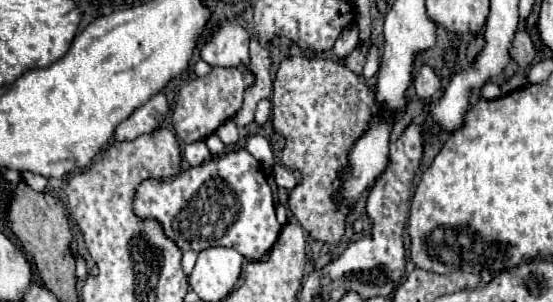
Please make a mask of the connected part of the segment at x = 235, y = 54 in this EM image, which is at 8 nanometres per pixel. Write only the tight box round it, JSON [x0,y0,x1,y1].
[201,22,249,66]

